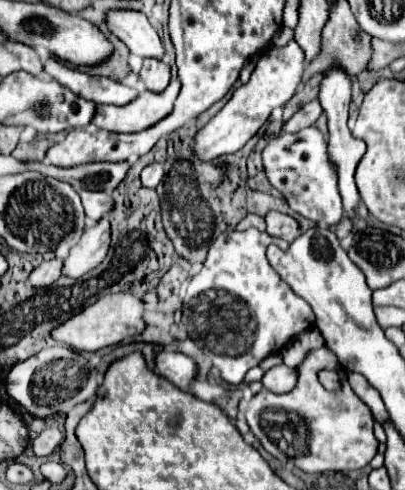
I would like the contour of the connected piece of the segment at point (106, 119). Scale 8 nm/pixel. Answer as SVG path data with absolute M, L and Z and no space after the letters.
M171 79L169 87L163 93L143 91L137 101L129 105L97 105L97 113L93 117L93 125L99 129L115 131L115 133L137 133L153 127L161 117L173 111L173 103L179 95L179 79Z

